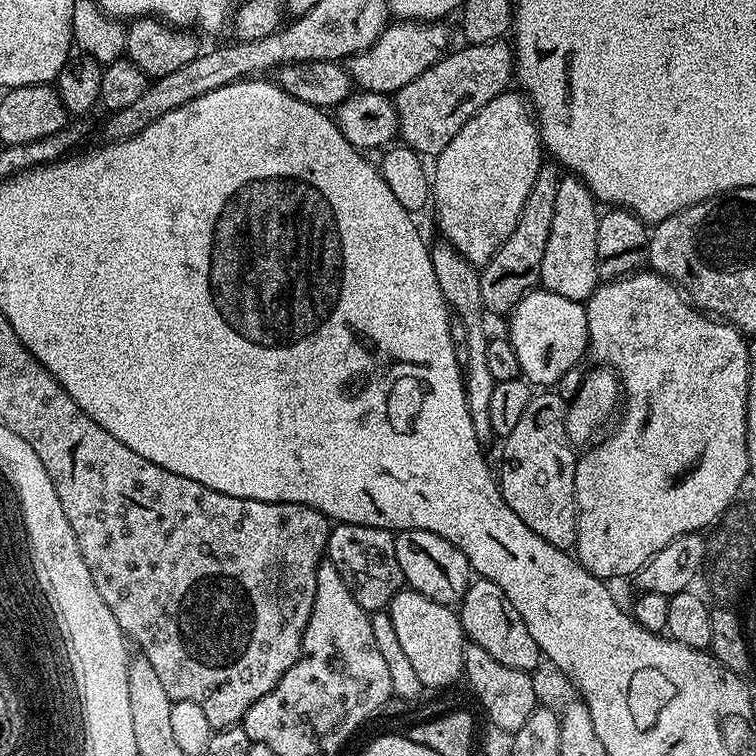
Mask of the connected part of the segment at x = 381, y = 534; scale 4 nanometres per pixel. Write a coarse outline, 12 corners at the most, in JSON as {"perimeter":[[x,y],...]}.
{"perimeter":[[337,523],[327,559],[354,602],[387,609],[405,587],[387,528]]}

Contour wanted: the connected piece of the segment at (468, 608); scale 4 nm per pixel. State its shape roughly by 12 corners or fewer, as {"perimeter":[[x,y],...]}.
{"perimeter":[[471,581],[458,605],[471,643],[532,674],[538,642],[494,582]]}

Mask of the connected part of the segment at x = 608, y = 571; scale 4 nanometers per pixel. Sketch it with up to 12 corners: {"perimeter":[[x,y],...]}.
{"perimeter":[[651,270],[586,301],[624,421],[576,462],[605,582],[750,476],[745,333]]}

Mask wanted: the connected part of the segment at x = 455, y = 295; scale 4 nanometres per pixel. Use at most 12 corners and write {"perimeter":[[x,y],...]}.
{"perimeter":[[447,240],[430,248],[438,290],[466,328],[474,434],[493,439],[480,272]]}

